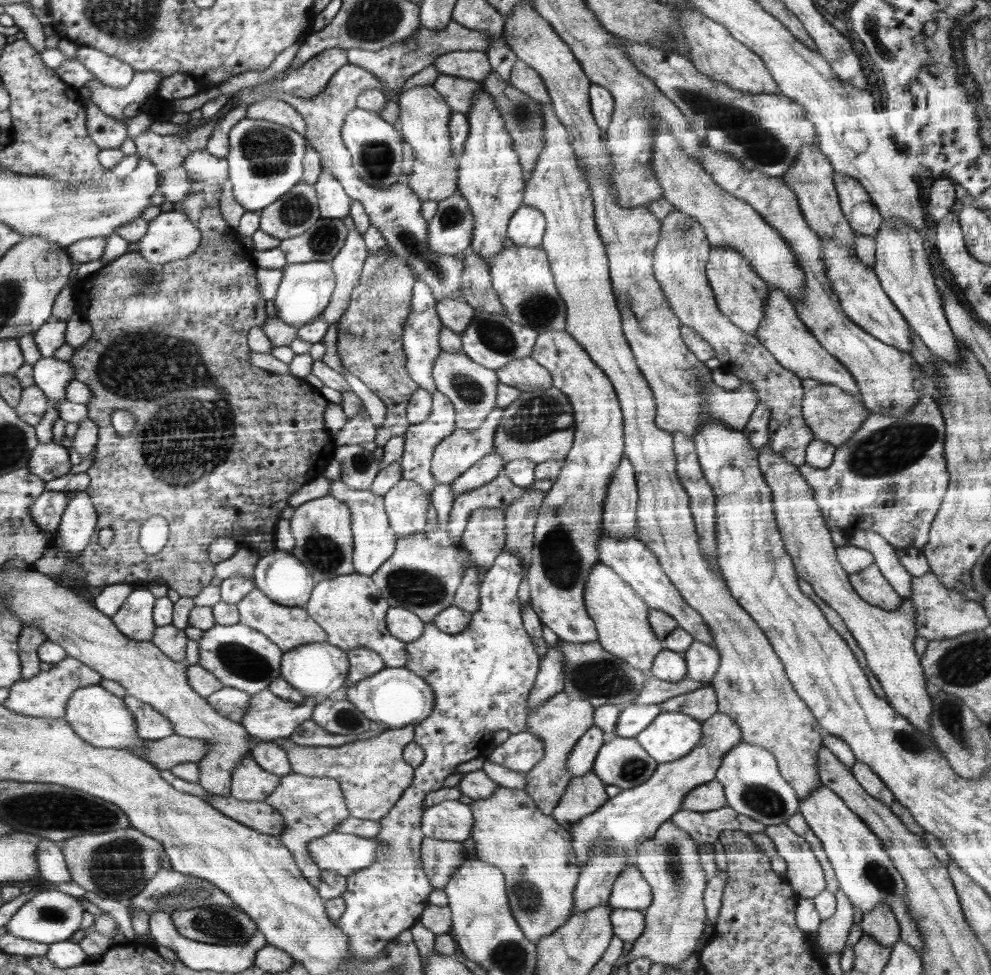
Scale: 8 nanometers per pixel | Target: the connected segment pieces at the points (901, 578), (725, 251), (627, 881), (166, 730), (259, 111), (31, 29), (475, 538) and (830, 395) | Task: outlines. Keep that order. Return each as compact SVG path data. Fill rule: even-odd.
M860 529L855 532L848 544L869 550L873 554L874 563L880 569L882 576L903 599L909 598L911 580L914 576L900 564L895 548L888 544L888 541L876 532L866 532Z
M711 247L706 274L709 286L715 294L715 299L718 300L719 309L740 330L756 337L764 318L763 304L766 303L770 290L767 283L752 270L747 259L744 259L739 251L730 247Z
M632 864L620 872L607 903L616 909L643 911L651 906L653 900L654 892L651 885L644 879L643 872Z
M124 696L124 701L135 715L138 732L144 739L158 740L176 734L175 723L171 721L171 718L168 718L166 714L160 714L154 706L150 706L143 699Z
M265 98L263 101L255 102L248 106L246 112L246 118L276 122L276 124L299 131L301 135L308 129L308 123L303 115L294 106L278 99Z
M10 3L4 6L6 14L12 16L14 24L19 30L24 32L25 39L39 53L46 49L44 44L46 34L42 31L42 24L38 21L38 17L32 13L30 7L22 3Z
M505 508L473 510L462 534L462 543L475 564L488 570L507 546Z
M803 379L806 396L803 398L803 418L814 432L814 438L834 443L839 448L863 425L869 417L860 399L848 394L842 387L816 379Z

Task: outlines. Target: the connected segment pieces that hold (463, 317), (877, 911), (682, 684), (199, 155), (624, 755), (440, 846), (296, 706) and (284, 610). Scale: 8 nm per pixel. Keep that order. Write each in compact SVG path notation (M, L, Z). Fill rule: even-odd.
M462 296L438 300L438 313L443 327L458 335L462 335L475 319L475 308L468 304Z
M880 903L870 912L864 913L860 923L864 935L872 937L878 944L889 949L900 940L900 925L888 905Z
M649 674L647 684L640 691L639 697L631 704L648 705L659 704L680 696L691 693L693 690L709 686L709 682L695 681L687 676L682 681L660 679L654 674Z
M205 148L186 157L182 167L189 172L191 177L194 176L196 181L221 181L225 183L229 177L226 157L212 156Z
M609 737L594 760L592 772L604 784L628 790L647 782L658 767L635 737Z
M428 836L423 838L423 870L427 872L433 890L443 890L459 864L470 857L476 857L472 837L462 842L436 840Z
M266 688L251 696L250 706L240 723L247 729L247 734L251 737L256 737L256 739L290 738L300 724L311 720L316 706L316 701L312 697L313 695L305 695L304 700L300 703L290 702L287 699L280 698L274 691Z
M253 588L242 601L238 602L239 622L263 631L283 652L307 643L327 642L326 631L307 613L304 607L289 607L268 598L263 590Z

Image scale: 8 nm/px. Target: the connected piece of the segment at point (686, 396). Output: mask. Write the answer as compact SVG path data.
M520 1L514 8L514 16L505 18L505 21L503 36L508 40L507 45L519 56L519 60L542 77L551 100L549 105L555 109L560 122L567 125L576 154L586 170L594 196L595 223L600 226L600 234L604 234L604 242L608 242L608 258L612 258L611 286L616 286L615 301L621 314L622 331L654 394L656 426L689 437L694 437L703 424L712 419L737 431L746 428L751 414L759 405L754 388L746 381L741 381L740 388L734 391L715 385L704 360L696 358L683 341L679 318L669 307L654 277L652 253L660 238L661 220L644 205L628 208L618 203L610 175L614 172L614 166L611 166L606 138L591 110L591 79L575 58L571 47L551 23L526 1Z

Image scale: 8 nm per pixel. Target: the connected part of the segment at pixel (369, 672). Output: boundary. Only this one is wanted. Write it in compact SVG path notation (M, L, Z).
M364 647L350 649L347 657L350 659L350 676L347 677L345 688L356 685L364 677L371 677L386 668L386 663L376 651Z

